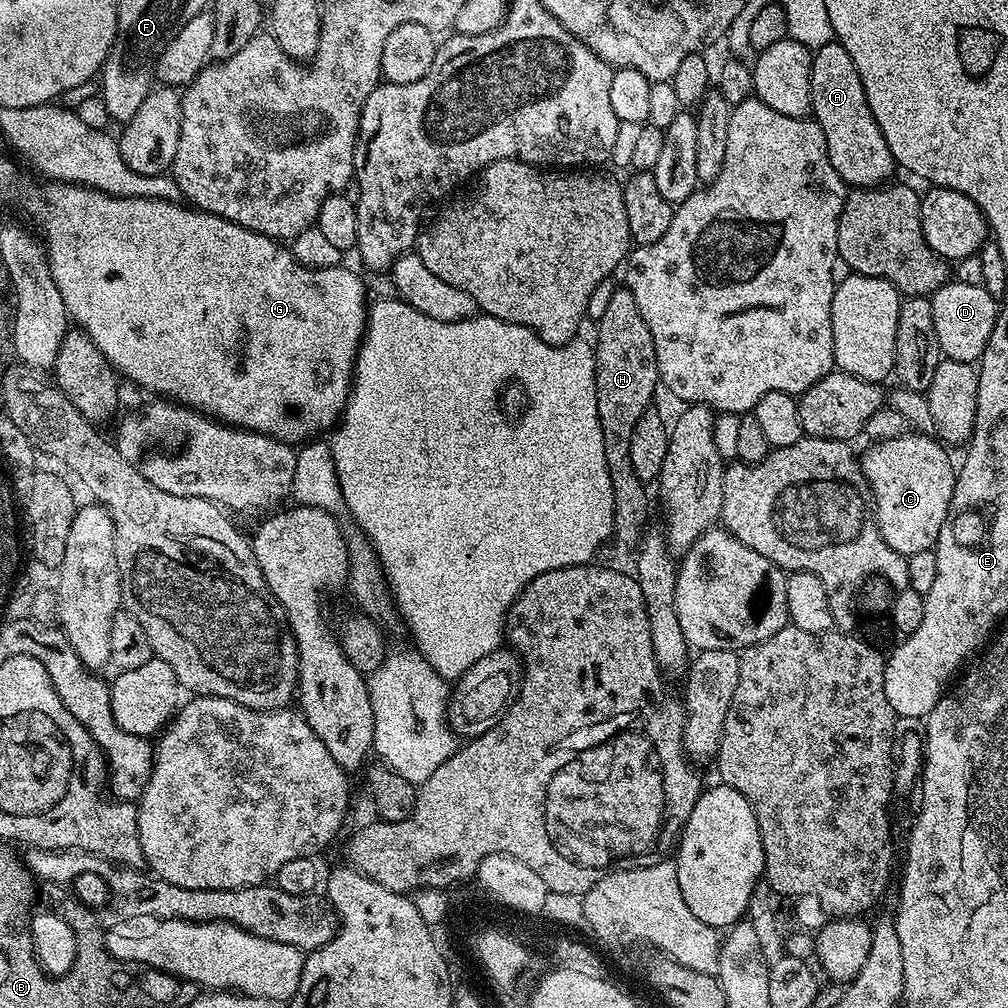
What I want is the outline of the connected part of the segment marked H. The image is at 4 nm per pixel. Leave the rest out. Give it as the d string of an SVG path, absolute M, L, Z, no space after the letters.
M620 286L617 292L608 296L608 305L600 316L600 325L596 328L594 339L596 354L596 401L598 402L598 422L602 426L602 446L606 450L606 470L610 470L610 486L614 498L614 529L615 539L624 544L639 545L644 523L648 520L648 492L645 481L634 474L634 466L630 466L630 434L644 413L649 411L652 395L658 389L660 371L656 365L654 354L654 338L650 338L650 326L638 314L638 306L634 306L634 294L630 294L627 286Z

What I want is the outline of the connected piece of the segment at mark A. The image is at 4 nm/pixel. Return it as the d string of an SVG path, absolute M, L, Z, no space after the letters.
M833 42L812 52L810 98L811 115L826 138L830 162L845 185L853 189L875 188L887 181L894 169L894 161L886 146L886 138L882 138L882 130L866 102L862 78L858 78L854 58L846 54L846 46Z

